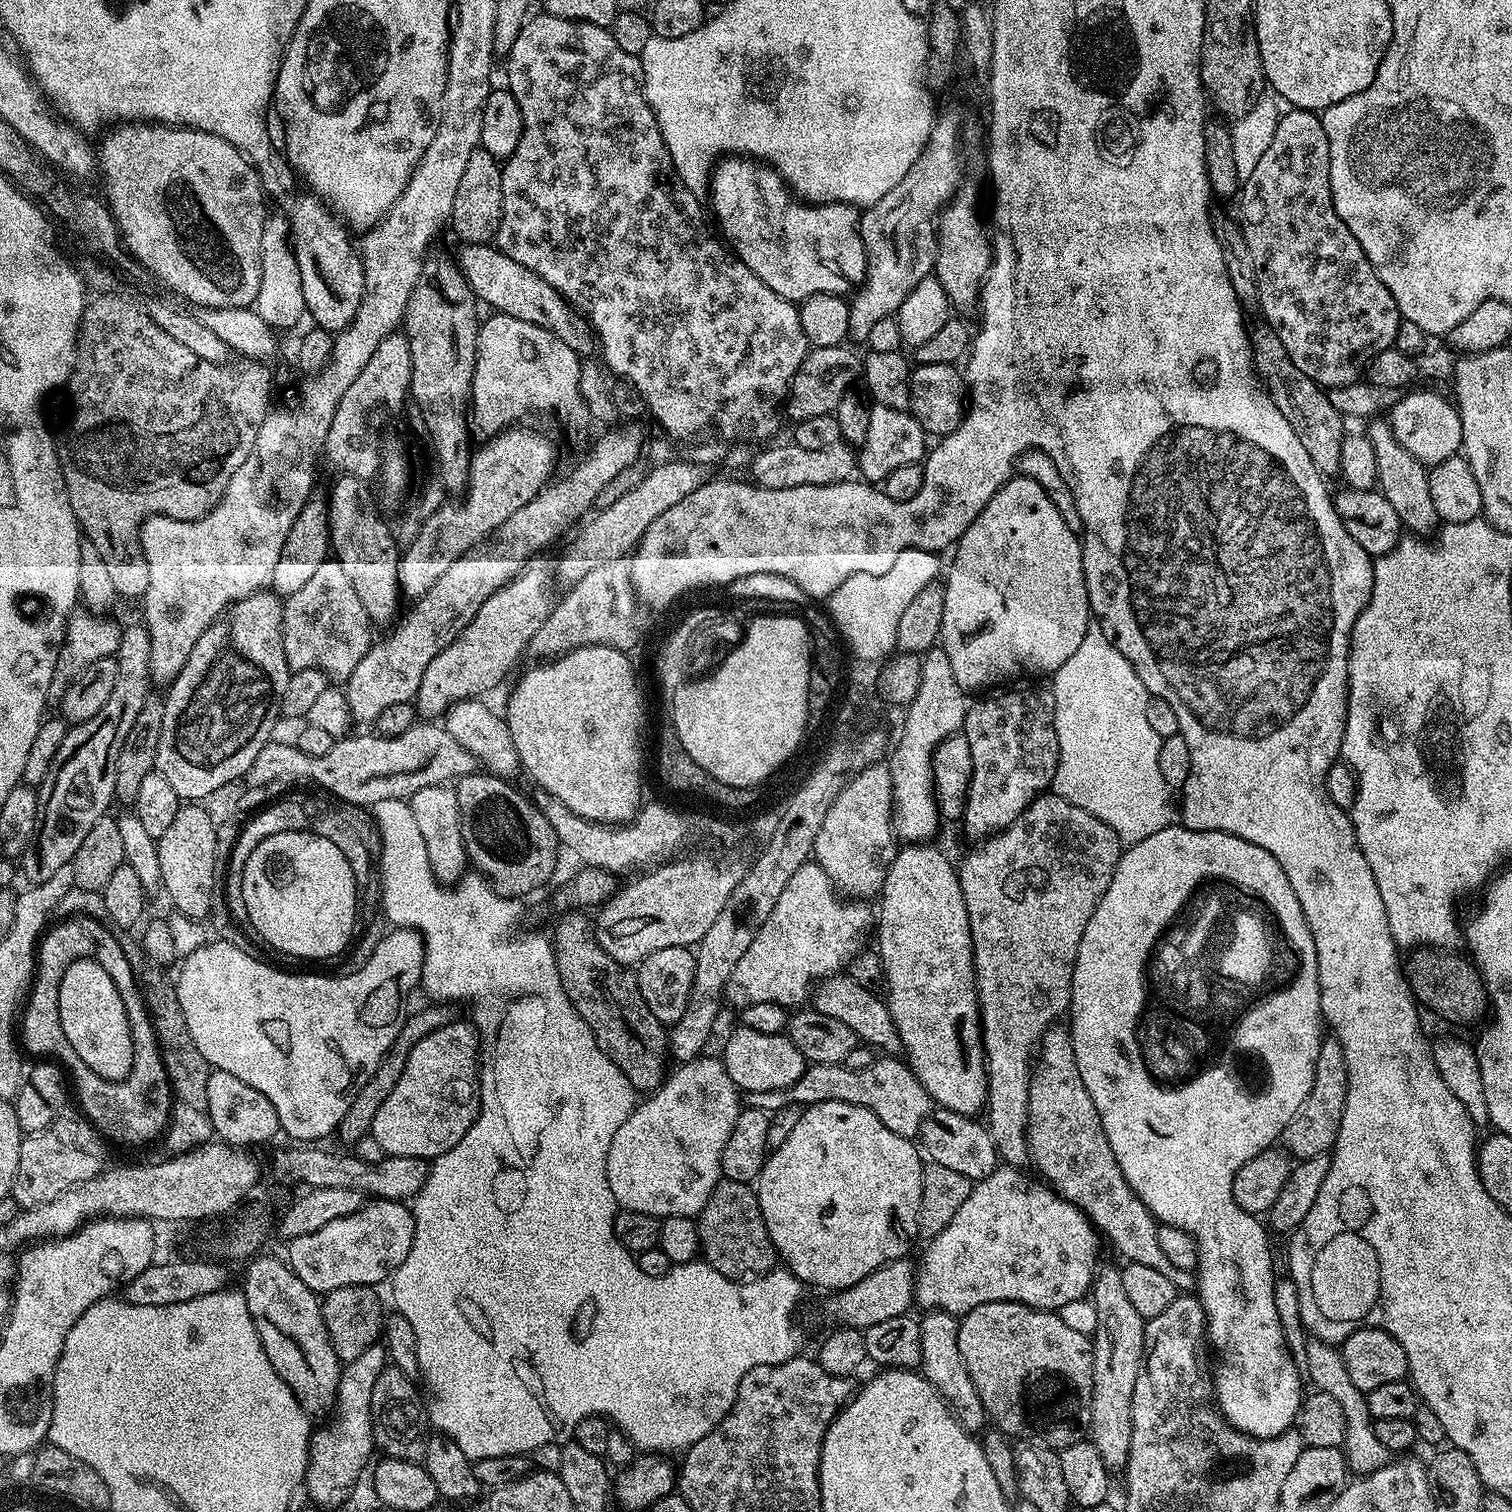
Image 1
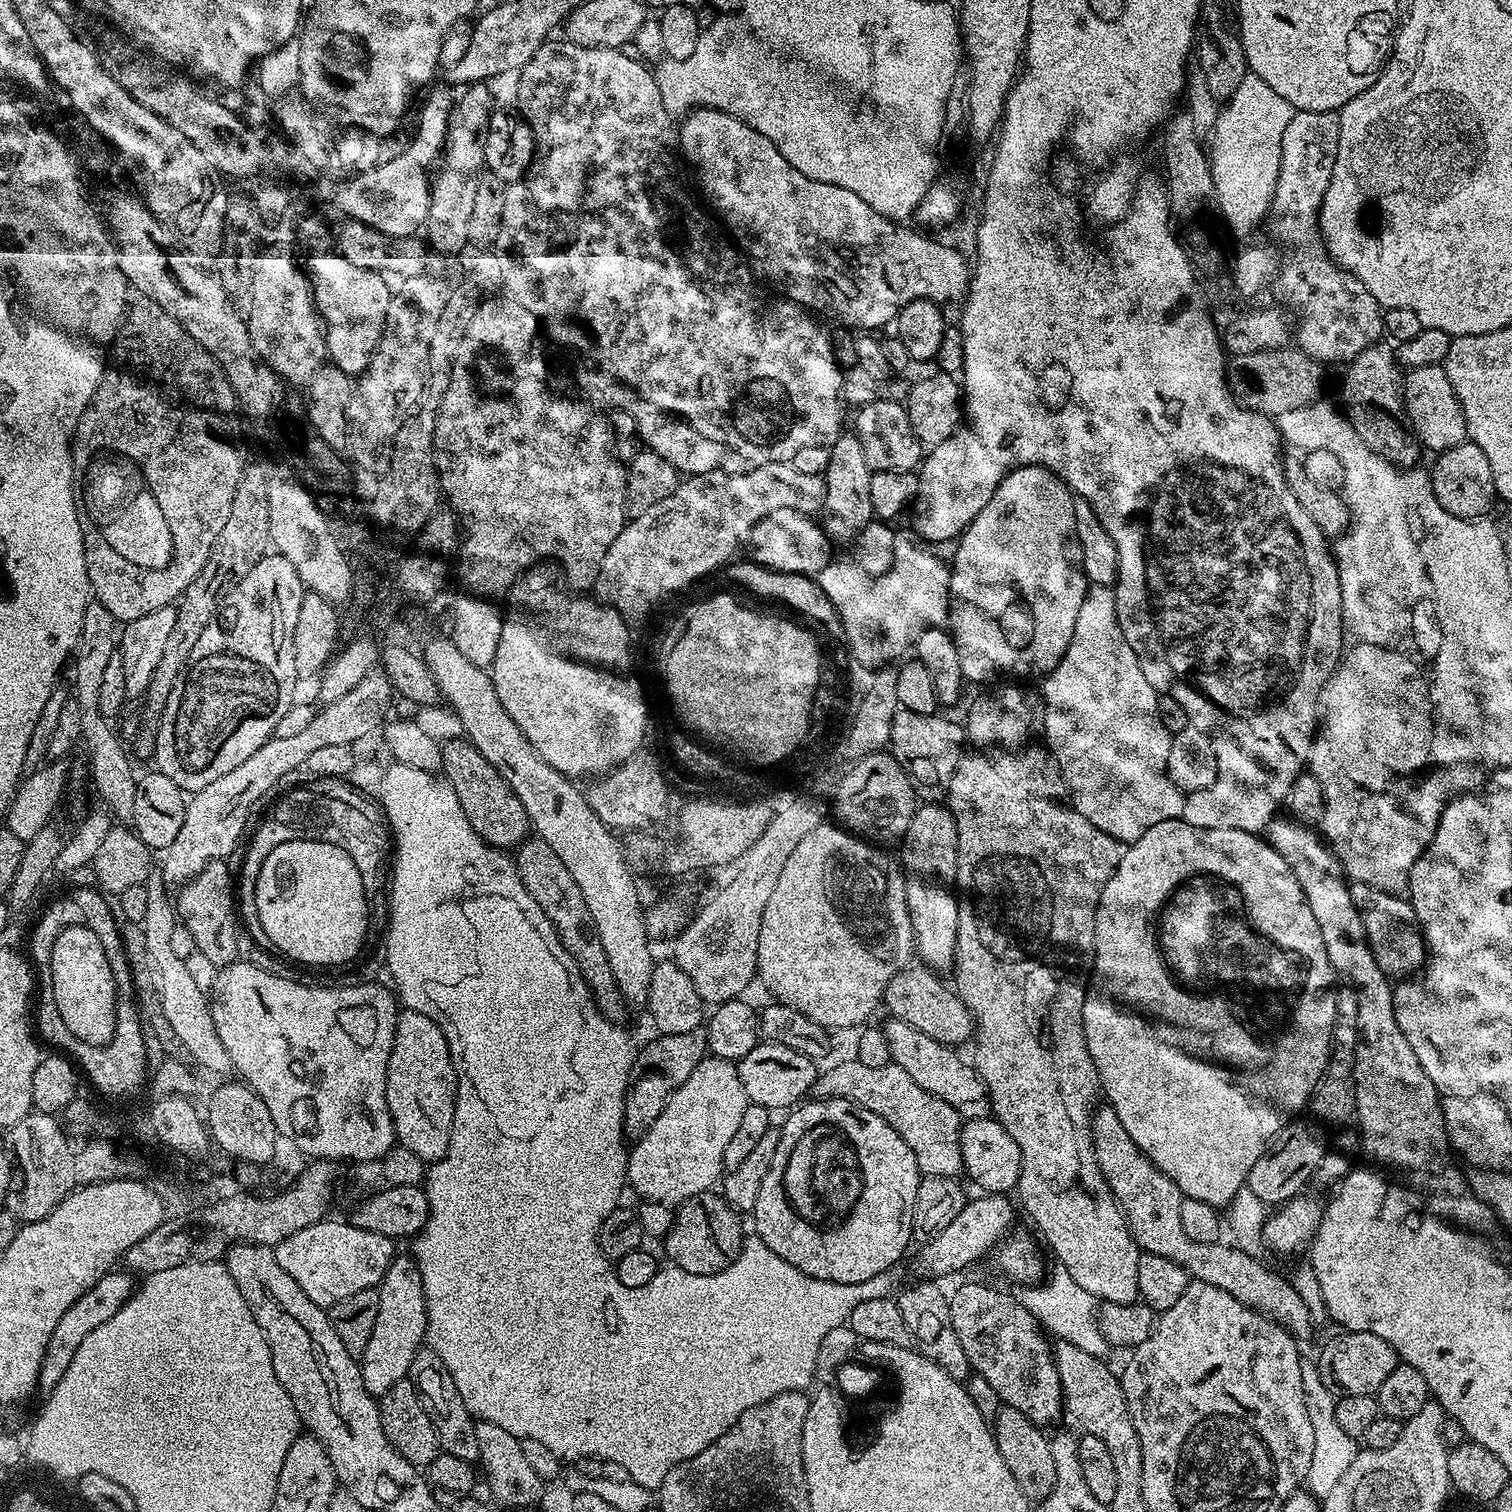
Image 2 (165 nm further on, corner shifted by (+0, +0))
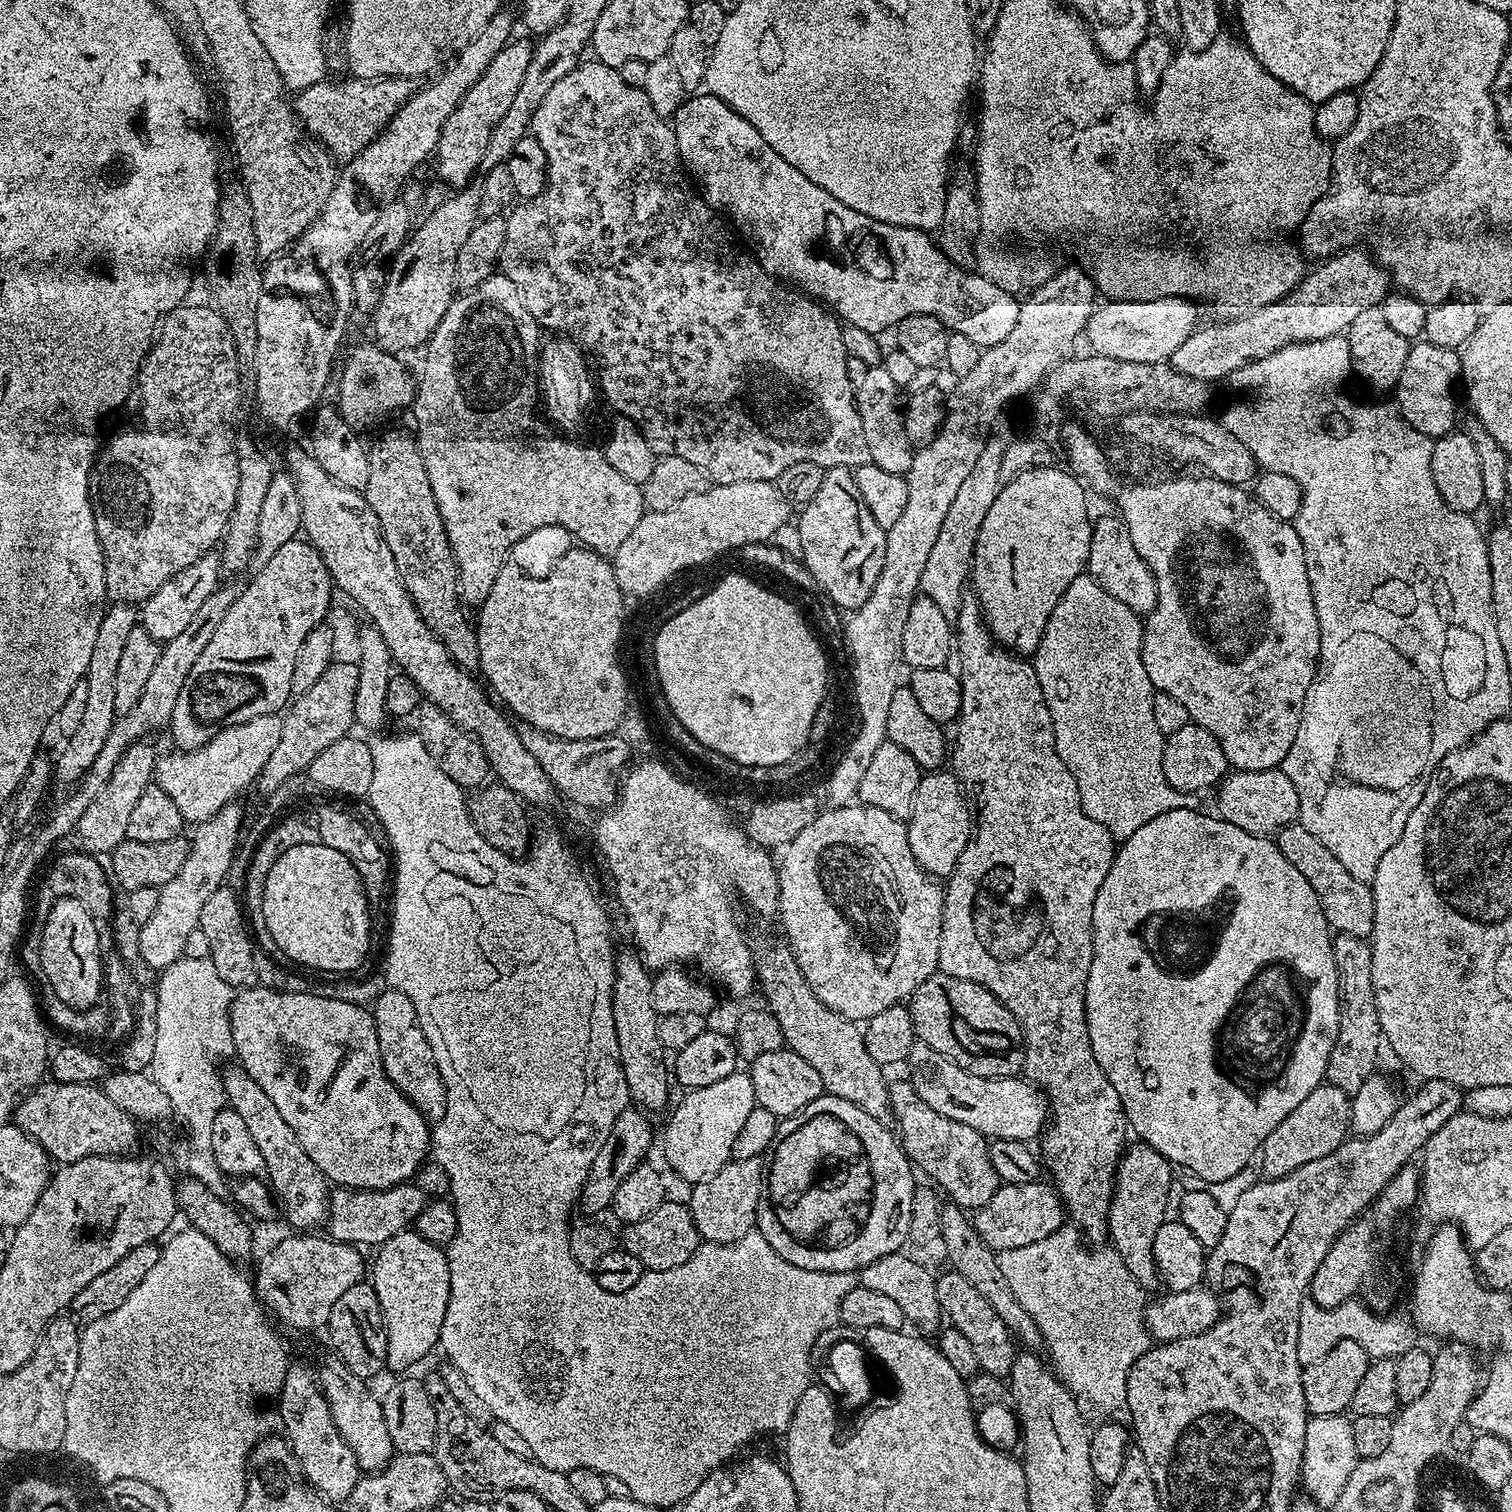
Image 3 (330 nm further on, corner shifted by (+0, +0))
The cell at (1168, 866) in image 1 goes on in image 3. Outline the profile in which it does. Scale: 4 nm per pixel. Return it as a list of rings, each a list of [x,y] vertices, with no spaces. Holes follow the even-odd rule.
[[[1179,808],[1166,814],[1158,814],[1146,822],[1146,826],[1134,830],[1130,838],[1126,838],[1116,849],[1116,857],[1110,866],[1110,874],[1106,874],[1106,882],[1102,882],[1102,890],[1098,890],[1098,898],[1094,898],[1094,918],[1092,919],[1092,961],[1090,974],[1086,978],[1086,1022],[1090,1034],[1090,1046],[1094,1050],[1094,1058],[1110,1078],[1110,1086],[1118,1090],[1118,1098],[1122,1098],[1122,1110],[1128,1119],[1128,1127],[1136,1132],[1141,1141],[1158,1150],[1158,1154],[1166,1157],[1169,1164],[1177,1169],[1185,1168],[1193,1172],[1200,1182],[1222,1182],[1222,1178],[1231,1178],[1238,1170],[1249,1167],[1257,1155],[1258,1149],[1264,1145],[1270,1130],[1294,1110],[1320,1084],[1325,1083],[1328,1075],[1328,1059],[1330,1050],[1334,1050],[1334,1042],[1338,1038],[1340,1025],[1340,995],[1342,989],[1338,982],[1336,963],[1332,953],[1333,933],[1326,918],[1322,914],[1322,906],[1318,902],[1318,894],[1302,874],[1276,848],[1271,839],[1255,836],[1230,822],[1221,820],[1219,815],[1203,816],[1196,808]],[[1224,888],[1236,888],[1236,896],[1240,896],[1240,904],[1236,904],[1236,916],[1228,927],[1228,941],[1223,943],[1222,954],[1217,952],[1178,952],[1178,968],[1166,968],[1160,972],[1156,968],[1156,960],[1150,952],[1144,952],[1140,944],[1136,944],[1136,936],[1132,936],[1132,928],[1136,928],[1136,920],[1151,914],[1151,909],[1161,908],[1200,908],[1200,904],[1208,904],[1212,896],[1224,892]]]

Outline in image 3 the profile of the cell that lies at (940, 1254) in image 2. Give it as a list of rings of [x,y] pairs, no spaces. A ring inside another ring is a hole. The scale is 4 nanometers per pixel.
[[[1037,1182],[1035,1184],[1006,1184],[1001,1183],[1000,1189],[990,1198],[986,1206],[975,1209],[971,1217],[972,1224],[978,1230],[982,1242],[990,1246],[995,1253],[1006,1250],[1014,1250],[1015,1247],[1028,1246],[1032,1242],[1039,1242],[1047,1238],[1066,1224],[1066,1213],[1064,1203],[1060,1201],[1060,1195],[1048,1182]]]

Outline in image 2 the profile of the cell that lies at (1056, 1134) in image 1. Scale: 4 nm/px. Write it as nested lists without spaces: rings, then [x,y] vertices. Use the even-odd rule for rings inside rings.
[[[1110,1106],[1095,1109],[1092,1142],[1096,1145],[1096,1162],[1141,1253],[1158,1254],[1158,1258],[1166,1258],[1186,1270],[1189,1278],[1218,1286],[1218,1290],[1226,1290],[1226,1294],[1230,1294],[1247,1308],[1263,1312],[1277,1324],[1281,1324],[1297,1341],[1304,1342],[1311,1334],[1314,1322],[1310,1318],[1310,1312],[1306,1310],[1306,1302],[1298,1298],[1298,1290],[1294,1290],[1291,1279],[1271,1272],[1266,1265],[1259,1264],[1254,1257],[1247,1256],[1236,1248],[1231,1248],[1227,1242],[1203,1244],[1186,1238],[1186,1230],[1182,1230],[1178,1210],[1182,1194],[1174,1181],[1158,1171],[1134,1146],[1130,1134],[1126,1134],[1126,1128],[1122,1126],[1122,1122],[1118,1122],[1118,1114],[1114,1114]]]

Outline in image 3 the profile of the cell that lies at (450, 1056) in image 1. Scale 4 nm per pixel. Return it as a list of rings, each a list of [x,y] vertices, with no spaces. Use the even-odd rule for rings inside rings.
[[[388,988],[370,1005],[370,1011],[378,1034],[378,1050],[382,1054],[386,1078],[394,1082],[397,1090],[423,1114],[425,1120],[440,1120],[442,1114],[446,1114],[446,1086],[434,1062],[434,1050],[430,1050],[430,1042],[426,1042],[426,1034],[422,1034],[414,1002],[410,1002],[410,998],[397,988]]]

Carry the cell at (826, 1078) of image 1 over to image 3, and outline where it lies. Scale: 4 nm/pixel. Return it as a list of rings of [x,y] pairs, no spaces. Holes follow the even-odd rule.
[[[907,1079],[892,1080],[888,1085],[888,1101],[892,1107],[892,1120],[900,1127],[900,1147],[917,1169],[929,1176],[931,1183],[956,1207],[975,1210],[986,1206],[1000,1189],[1001,1179],[990,1162],[989,1141],[974,1126],[954,1122],[946,1114],[938,1114],[926,1106]]]

